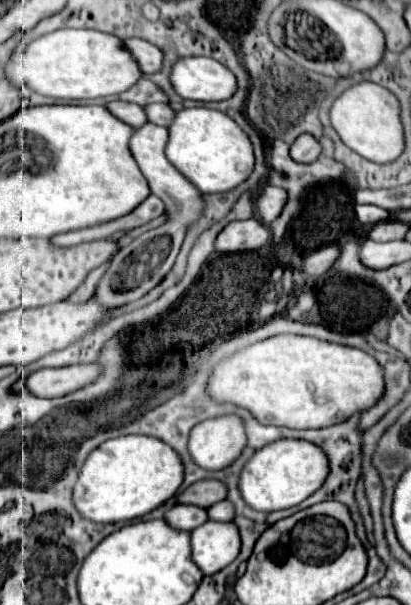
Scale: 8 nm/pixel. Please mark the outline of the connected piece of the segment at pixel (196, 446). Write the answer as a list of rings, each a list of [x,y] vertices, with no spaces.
[[[223,415],[195,425],[187,449],[195,465],[207,471],[219,471],[241,455],[245,439],[243,421],[237,415]]]

